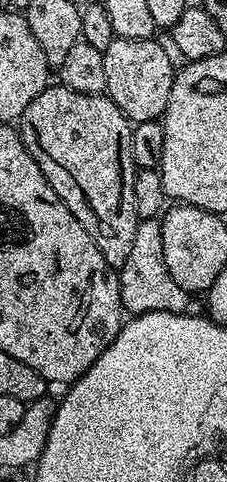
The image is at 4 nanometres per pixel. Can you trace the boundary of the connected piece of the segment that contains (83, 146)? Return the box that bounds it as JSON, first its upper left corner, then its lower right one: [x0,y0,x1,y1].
[20,83,140,271]

